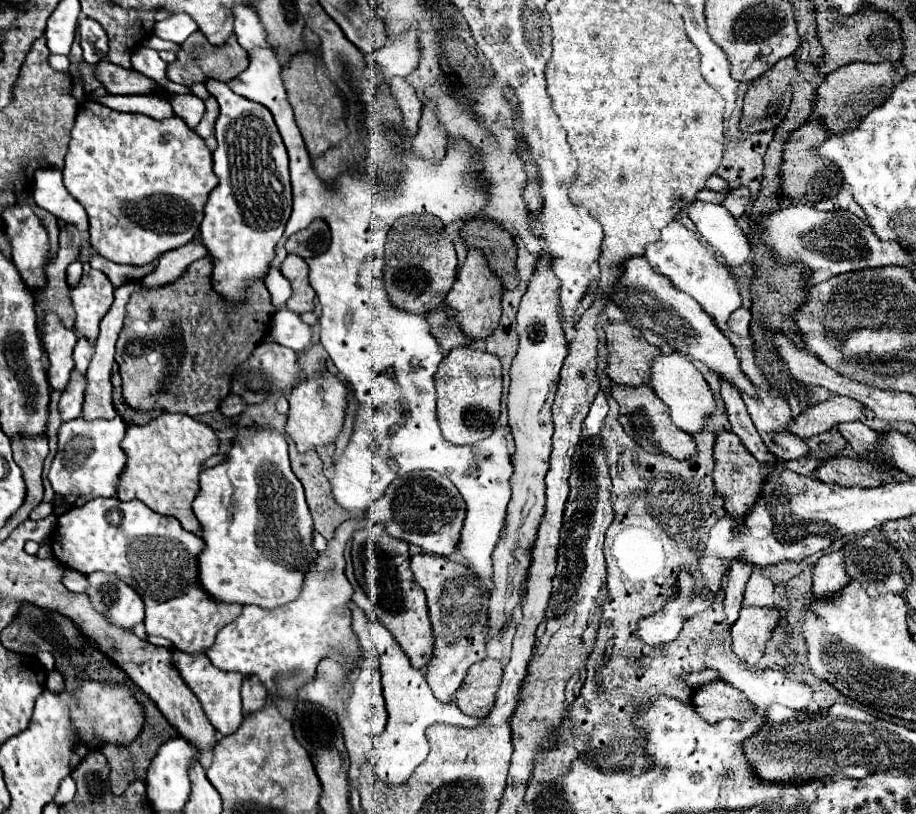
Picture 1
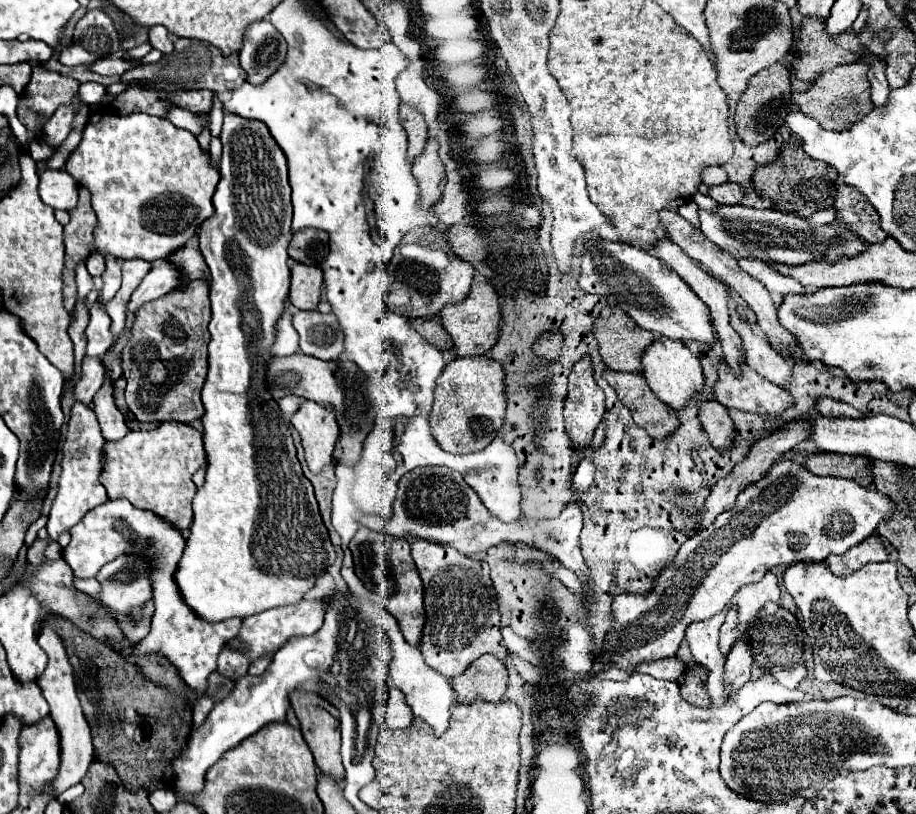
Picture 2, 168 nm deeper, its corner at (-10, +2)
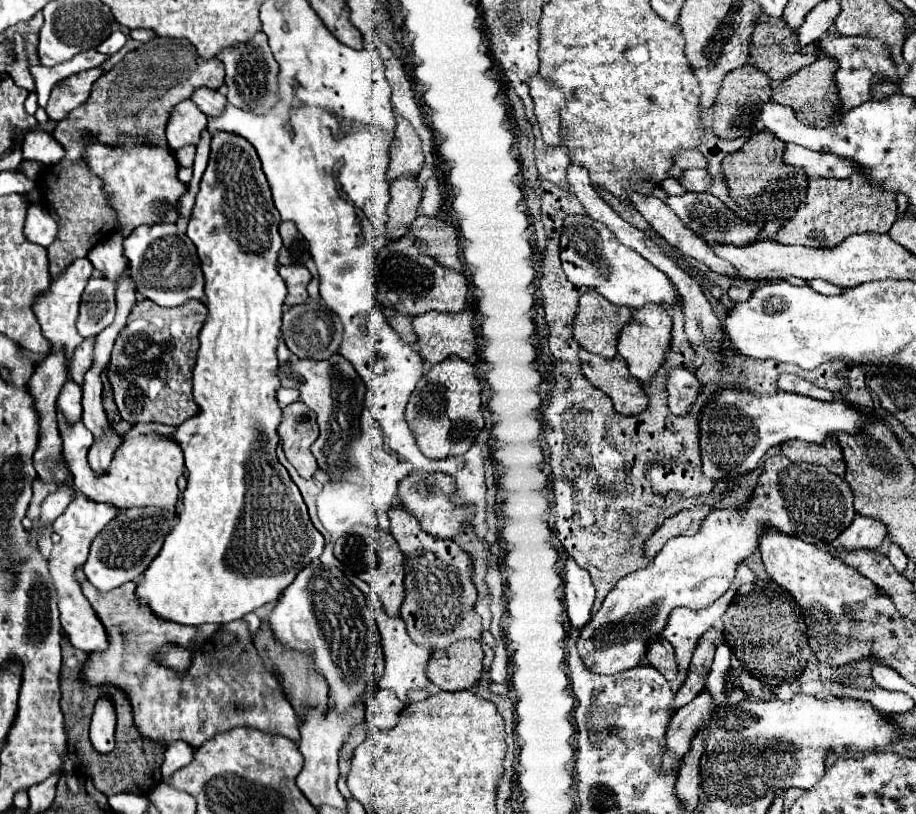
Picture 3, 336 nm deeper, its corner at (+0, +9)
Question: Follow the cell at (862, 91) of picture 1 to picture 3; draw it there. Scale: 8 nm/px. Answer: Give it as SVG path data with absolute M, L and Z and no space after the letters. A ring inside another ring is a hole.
M819 56L813 64L803 66L799 72L791 74L781 82L781 86L773 88L771 100L777 104L791 106L797 120L809 126L829 126L839 118L839 98L833 88L833 70L837 70L837 62L829 56Z

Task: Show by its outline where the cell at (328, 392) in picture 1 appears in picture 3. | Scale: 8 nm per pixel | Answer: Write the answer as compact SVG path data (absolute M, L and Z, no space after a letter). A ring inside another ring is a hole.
M303 402L285 406L277 434L281 438L285 458L295 466L299 476L305 480L313 478L313 474L319 470L317 460L309 450L319 436L315 414Z

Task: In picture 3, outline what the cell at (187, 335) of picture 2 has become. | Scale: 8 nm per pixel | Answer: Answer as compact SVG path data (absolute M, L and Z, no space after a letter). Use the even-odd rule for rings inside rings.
M145 298L135 302L125 328L115 340L111 360L107 364L113 398L125 422L179 426L199 412L191 394L191 372L199 350L197 336L205 318L207 308L203 302L185 302L177 308L161 308Z

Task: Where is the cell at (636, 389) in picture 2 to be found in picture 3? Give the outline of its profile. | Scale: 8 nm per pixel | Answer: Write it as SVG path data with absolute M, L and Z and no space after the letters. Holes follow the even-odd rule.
M579 350L579 358L583 376L611 398L613 408L619 414L635 416L647 406L641 384L629 374L625 360L619 354L613 358L603 358L599 354Z

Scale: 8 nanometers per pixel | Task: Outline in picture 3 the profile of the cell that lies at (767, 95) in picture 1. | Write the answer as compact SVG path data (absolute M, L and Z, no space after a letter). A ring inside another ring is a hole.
M745 64L729 72L723 78L719 94L713 104L713 126L711 126L713 134L723 140L749 136L757 122L757 106L761 106L759 102L767 102L767 100L771 100L771 86L769 86L769 78L765 78L761 70L753 70L753 66Z

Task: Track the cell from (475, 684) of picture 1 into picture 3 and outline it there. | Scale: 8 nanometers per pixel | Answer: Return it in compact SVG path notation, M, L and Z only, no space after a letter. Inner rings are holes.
M459 640L445 650L433 650L427 662L427 678L441 690L457 692L473 688L483 672L483 650L477 640Z

